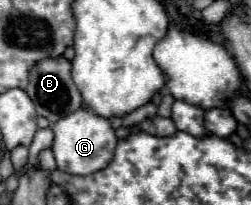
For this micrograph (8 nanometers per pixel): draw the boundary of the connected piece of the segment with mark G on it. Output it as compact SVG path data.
M79 108L77 112L63 116L51 126L51 130L55 132L53 154L55 154L59 170L85 176L85 174L93 174L105 168L109 160L113 158L113 150L117 146L117 134L111 126L111 120L97 116L91 108Z

